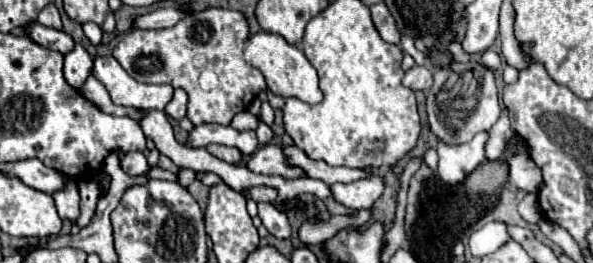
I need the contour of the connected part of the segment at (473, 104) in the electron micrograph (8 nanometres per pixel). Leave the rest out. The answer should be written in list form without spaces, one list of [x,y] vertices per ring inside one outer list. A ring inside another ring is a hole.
[[[454,62],[446,68],[438,68],[426,96],[426,112],[432,134],[444,144],[466,144],[478,132],[488,132],[500,116],[492,70],[480,62]]]

